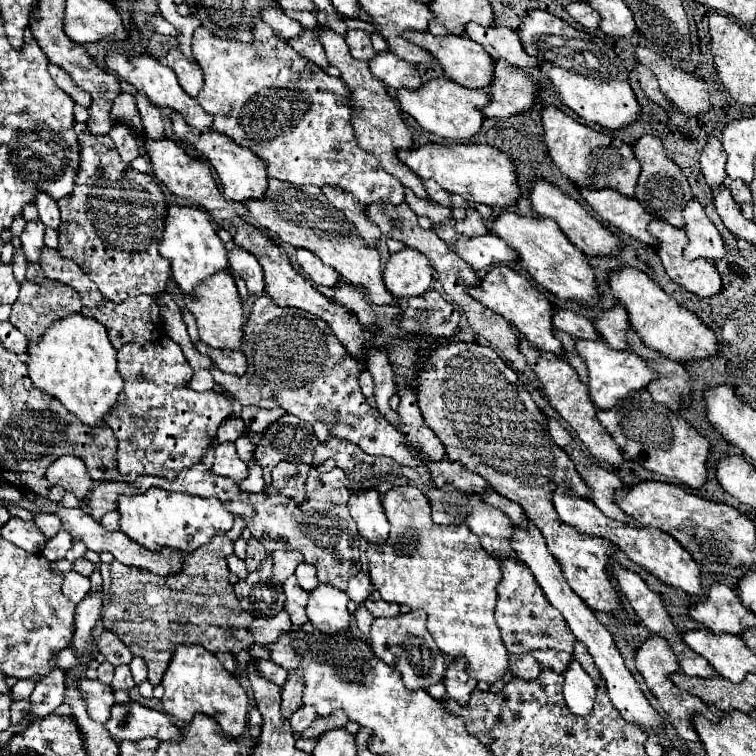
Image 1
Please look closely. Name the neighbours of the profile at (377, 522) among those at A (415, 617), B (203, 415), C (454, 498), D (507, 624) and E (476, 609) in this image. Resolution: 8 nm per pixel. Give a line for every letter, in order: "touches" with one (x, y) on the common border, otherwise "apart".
A: apart
B: apart
C: apart
D: apart
E: touches (388, 523)

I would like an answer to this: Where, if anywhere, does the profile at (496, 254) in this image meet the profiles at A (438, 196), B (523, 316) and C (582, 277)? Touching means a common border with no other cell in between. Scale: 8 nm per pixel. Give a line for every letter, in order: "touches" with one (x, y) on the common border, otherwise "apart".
A: apart
B: touches (501, 264)
C: touches (506, 243)

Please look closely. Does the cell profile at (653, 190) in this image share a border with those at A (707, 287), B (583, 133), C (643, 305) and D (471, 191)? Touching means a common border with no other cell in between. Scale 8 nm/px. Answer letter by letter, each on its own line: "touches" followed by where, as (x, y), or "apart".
A: touches (669, 223)
B: touches (639, 166)
C: apart
D: apart

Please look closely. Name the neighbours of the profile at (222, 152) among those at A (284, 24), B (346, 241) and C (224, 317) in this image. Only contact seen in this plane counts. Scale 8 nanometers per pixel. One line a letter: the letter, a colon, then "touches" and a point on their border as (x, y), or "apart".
A: apart
B: touches (263, 193)
C: apart

